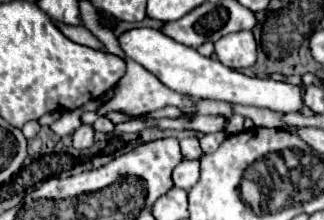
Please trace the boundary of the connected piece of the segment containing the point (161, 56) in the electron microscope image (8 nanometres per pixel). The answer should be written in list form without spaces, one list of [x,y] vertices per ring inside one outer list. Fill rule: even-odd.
[[[150,28],[130,30],[120,36],[120,46],[132,60],[142,64],[148,72],[152,72],[164,86],[184,96],[190,96],[194,100],[202,100],[202,98],[224,100],[230,104],[258,106],[258,108],[270,108],[280,112],[298,112],[304,106],[302,92],[298,86],[276,82],[274,78],[256,78],[256,76],[240,74],[236,70],[226,68],[222,62],[214,58],[206,58],[198,54],[194,48],[178,44],[176,40],[164,36],[158,30],[150,30]]]

